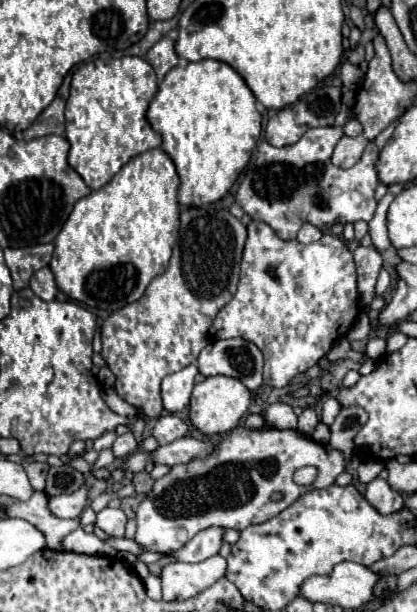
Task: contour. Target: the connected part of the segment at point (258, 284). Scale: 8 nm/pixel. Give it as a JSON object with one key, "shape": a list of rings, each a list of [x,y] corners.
{"shape":[[[251,221],[247,231],[249,237],[241,259],[241,281],[237,293],[233,295],[231,303],[227,303],[213,319],[210,335],[215,340],[241,337],[255,343],[265,357],[263,385],[285,387],[293,377],[317,365],[319,359],[333,347],[333,343],[345,337],[353,327],[359,315],[355,263],[343,239],[333,235],[323,235],[317,243],[303,245],[297,243],[297,239],[279,239],[275,231],[261,221]]]}

